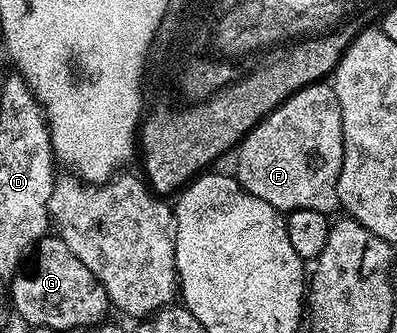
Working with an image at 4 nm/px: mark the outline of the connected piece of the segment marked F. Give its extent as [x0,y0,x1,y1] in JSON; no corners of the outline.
[234,84,344,214]

